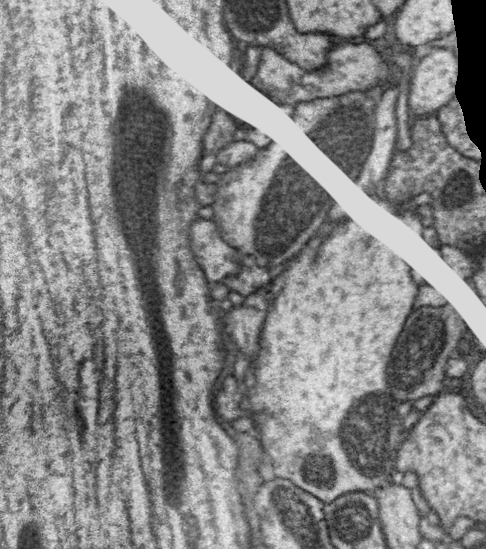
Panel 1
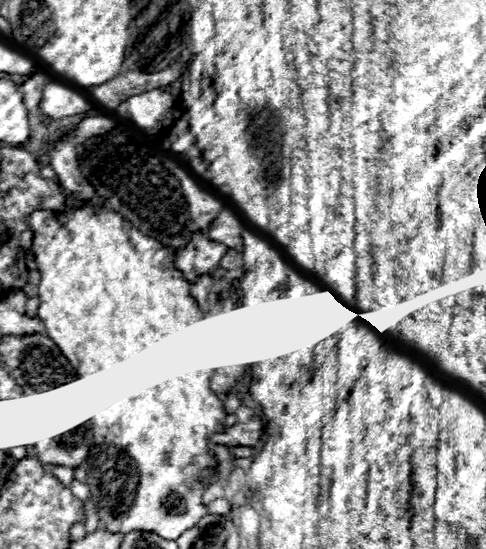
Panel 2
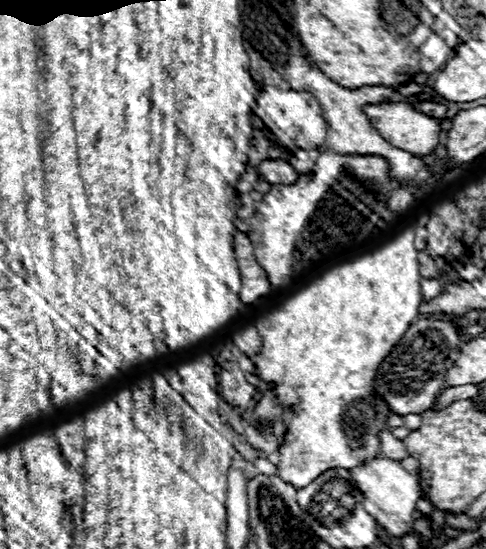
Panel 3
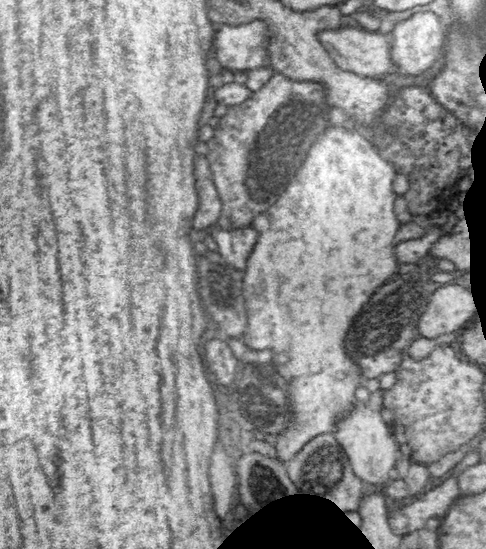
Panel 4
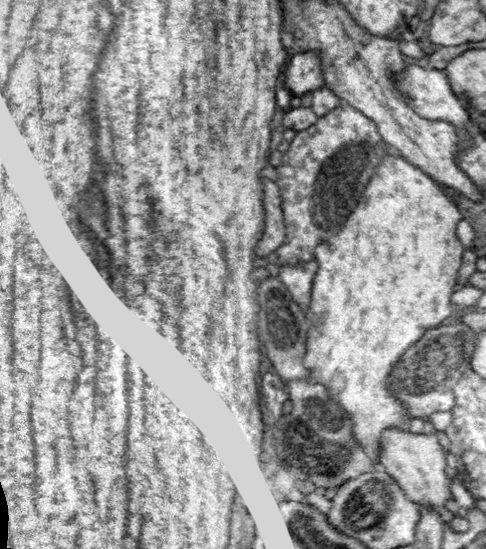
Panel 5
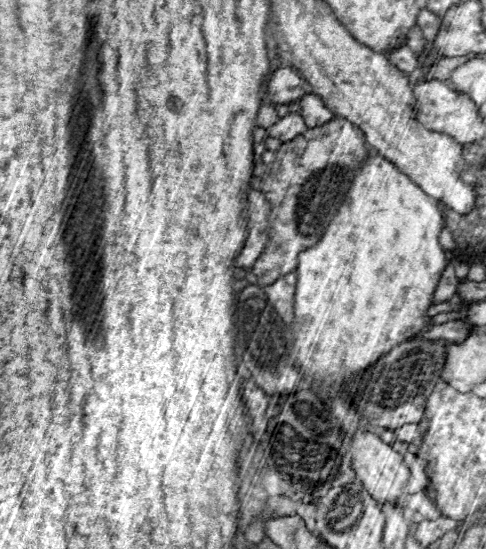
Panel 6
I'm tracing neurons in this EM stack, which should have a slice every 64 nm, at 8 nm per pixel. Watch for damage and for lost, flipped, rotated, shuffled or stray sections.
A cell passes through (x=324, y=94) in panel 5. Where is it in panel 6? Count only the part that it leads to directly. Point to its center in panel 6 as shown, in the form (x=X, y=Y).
(x=314, y=114)

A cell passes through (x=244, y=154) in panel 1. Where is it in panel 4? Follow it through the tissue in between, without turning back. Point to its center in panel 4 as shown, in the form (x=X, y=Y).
(x=233, y=94)

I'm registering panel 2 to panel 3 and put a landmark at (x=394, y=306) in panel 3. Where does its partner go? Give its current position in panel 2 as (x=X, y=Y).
(x=66, y=323)

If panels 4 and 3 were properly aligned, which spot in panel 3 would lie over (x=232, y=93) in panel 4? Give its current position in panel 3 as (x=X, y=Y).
(x=279, y=167)

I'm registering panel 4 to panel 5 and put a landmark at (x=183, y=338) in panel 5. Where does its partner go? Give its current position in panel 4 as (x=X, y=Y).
(x=124, y=319)

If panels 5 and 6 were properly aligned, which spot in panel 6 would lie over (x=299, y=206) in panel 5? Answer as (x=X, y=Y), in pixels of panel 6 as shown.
(x=282, y=219)

